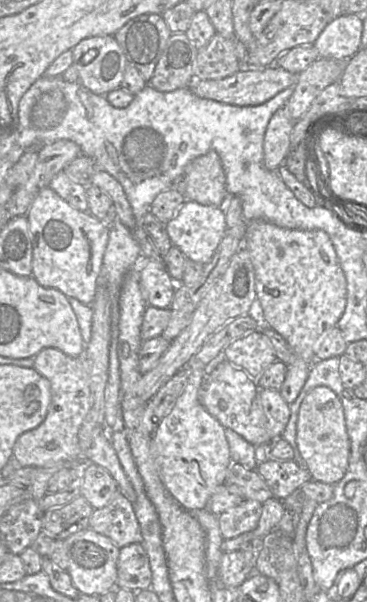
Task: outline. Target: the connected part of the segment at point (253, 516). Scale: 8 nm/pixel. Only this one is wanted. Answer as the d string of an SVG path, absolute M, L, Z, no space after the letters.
M244 499L238 506L218 515L223 539L235 538L254 530L262 514L263 503Z

